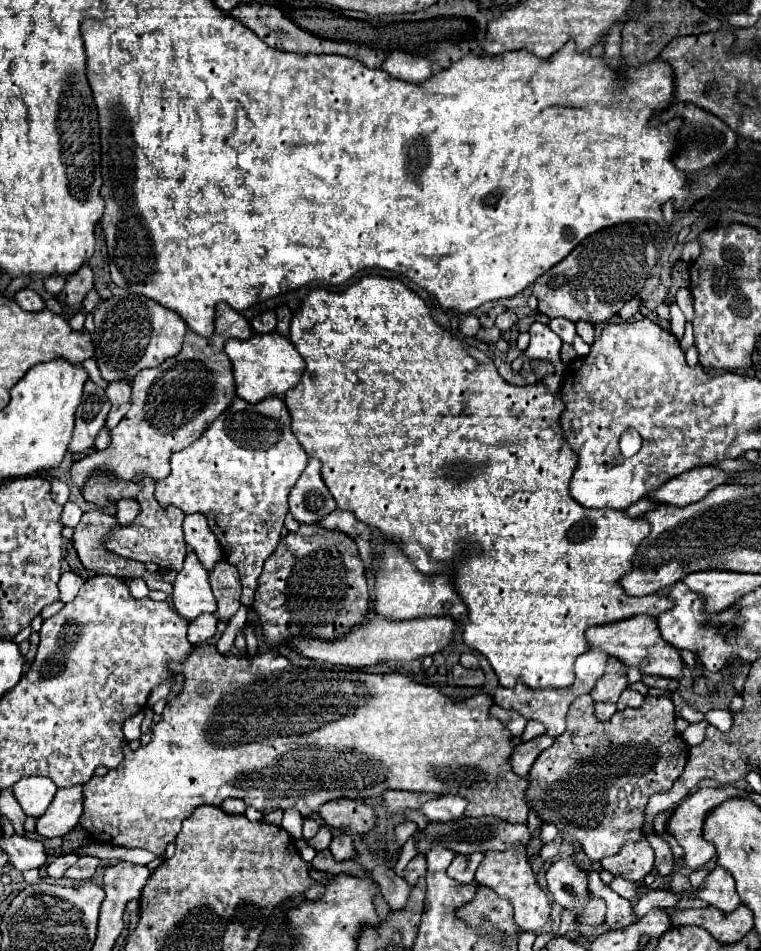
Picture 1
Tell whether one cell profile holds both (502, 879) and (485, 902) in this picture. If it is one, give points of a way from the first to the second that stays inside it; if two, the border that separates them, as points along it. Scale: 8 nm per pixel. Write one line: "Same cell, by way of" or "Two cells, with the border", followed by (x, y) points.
Two cells, with the border (481, 886), (491, 889), (498, 897), (511, 901), (513, 918), (519, 930)

